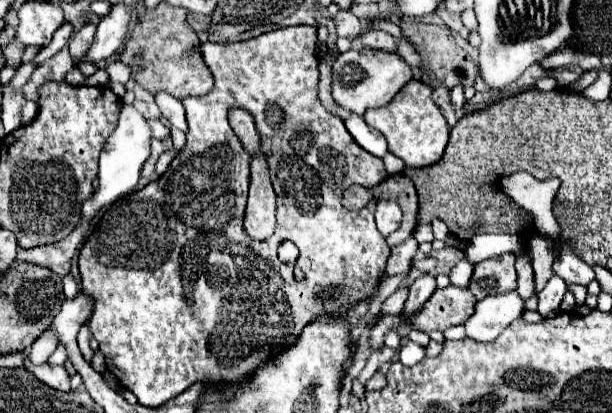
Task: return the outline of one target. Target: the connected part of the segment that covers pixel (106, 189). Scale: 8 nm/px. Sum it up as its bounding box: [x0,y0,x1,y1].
[80,103,150,225]

